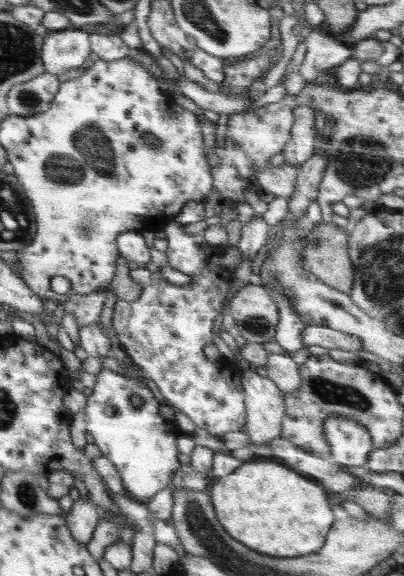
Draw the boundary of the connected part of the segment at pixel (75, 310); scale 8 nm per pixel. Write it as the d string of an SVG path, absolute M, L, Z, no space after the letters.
M107 289L97 292L92 293L92 295L76 295L62 303L64 312L73 313L80 328L83 325L92 325L99 321Z

